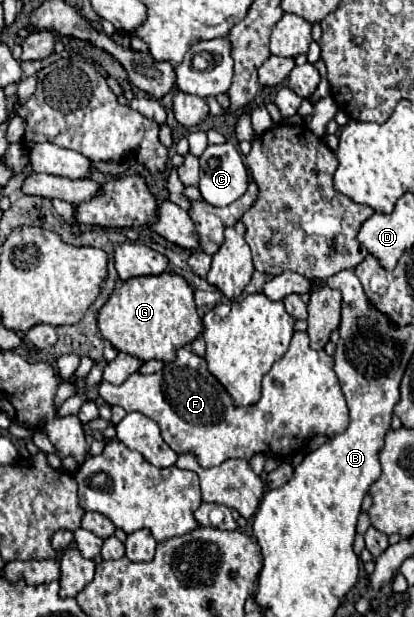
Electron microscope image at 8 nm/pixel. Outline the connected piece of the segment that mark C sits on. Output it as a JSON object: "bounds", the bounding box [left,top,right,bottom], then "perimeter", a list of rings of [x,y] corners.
{"bounds":[199,143,249,207],"perimeter":[[[231,143],[209,145],[199,157],[199,163],[199,189],[207,203],[227,207],[247,191],[249,175],[241,153]]]}

